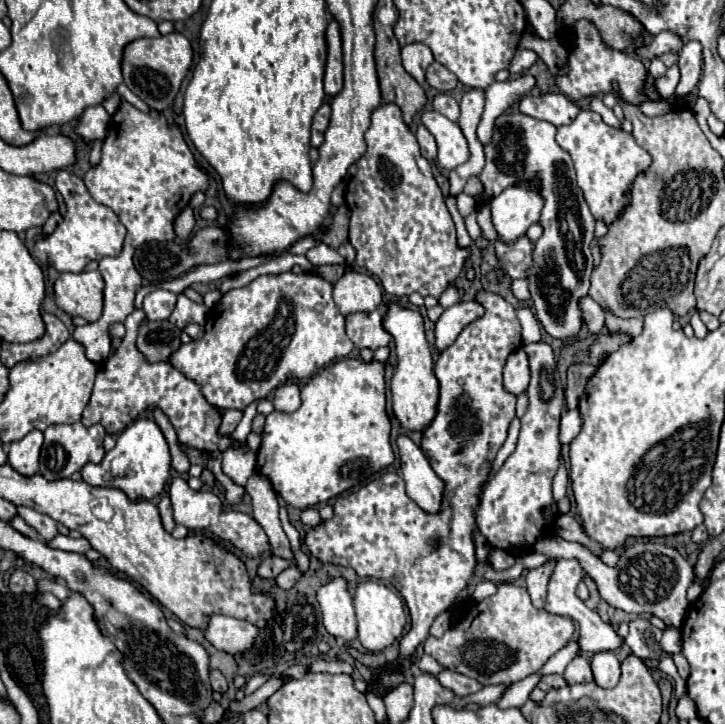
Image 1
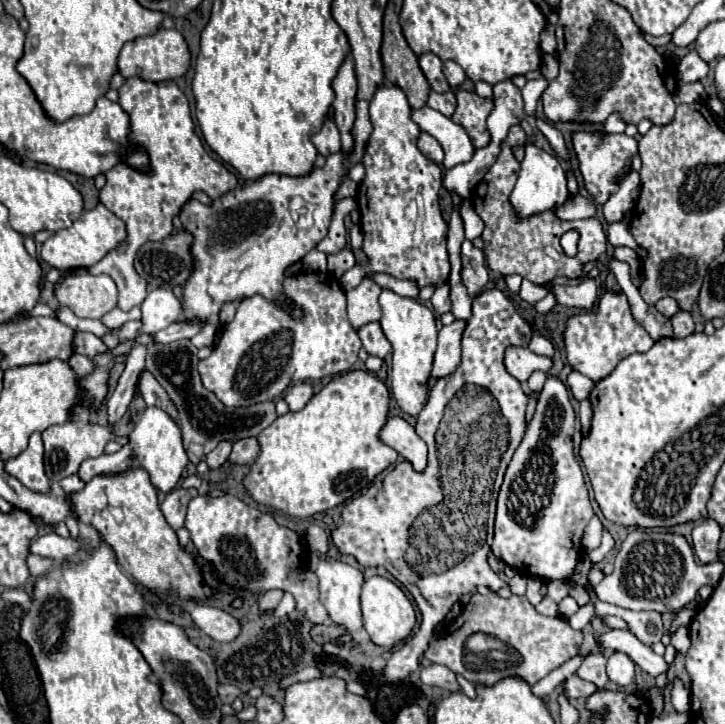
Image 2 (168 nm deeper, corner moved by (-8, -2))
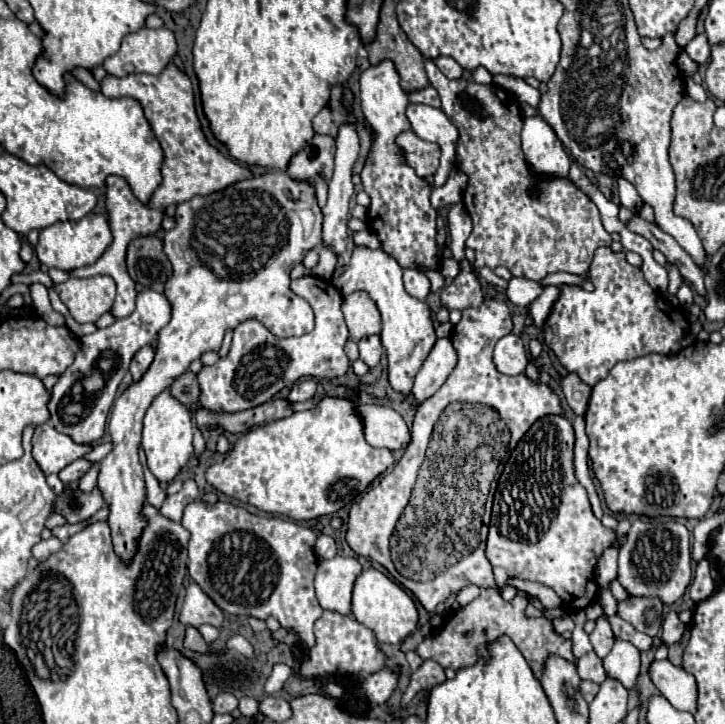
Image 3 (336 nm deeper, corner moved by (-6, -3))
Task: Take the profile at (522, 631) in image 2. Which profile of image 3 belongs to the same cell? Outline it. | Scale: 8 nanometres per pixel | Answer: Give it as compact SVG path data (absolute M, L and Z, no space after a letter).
M482 589L480 597L476 597L472 603L468 603L466 607L456 611L456 623L454 623L454 615L452 619L434 635L428 635L418 647L416 653L422 659L432 659L436 663L440 663L442 667L452 667L452 669L462 669L468 665L474 665L478 655L486 655L486 643L498 639L500 635L508 635L514 645L518 647L518 651L524 655L524 659L528 661L528 665L532 667L534 675L540 679L542 669L544 669L544 661L548 655L560 655L568 661L574 659L572 655L572 641L564 639L562 635L556 635L552 629L552 623L546 617L538 617L538 619L530 619L526 617L526 597L524 595L516 595L512 601L504 601L498 589Z

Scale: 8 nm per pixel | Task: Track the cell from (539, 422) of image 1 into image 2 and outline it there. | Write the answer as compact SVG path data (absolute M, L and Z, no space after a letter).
M548 376L526 436L504 474L492 552L524 576L570 578L582 552L582 532L594 516L582 470L572 452L574 418L568 388L556 376Z

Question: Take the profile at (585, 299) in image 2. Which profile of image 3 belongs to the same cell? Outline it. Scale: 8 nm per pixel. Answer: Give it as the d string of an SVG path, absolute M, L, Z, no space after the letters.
M512 277L508 281L508 287L506 287L506 297L508 301L512 301L514 305L522 305L526 307L528 303L532 303L540 293L542 293L542 285L536 283L536 281L530 281L530 279L518 279L518 277Z

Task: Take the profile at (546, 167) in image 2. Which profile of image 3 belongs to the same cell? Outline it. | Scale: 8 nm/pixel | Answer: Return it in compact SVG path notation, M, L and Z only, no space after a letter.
M526 117L522 129L522 149L530 169L538 175L566 177L570 171L570 155L564 151L562 141L554 129L540 117Z

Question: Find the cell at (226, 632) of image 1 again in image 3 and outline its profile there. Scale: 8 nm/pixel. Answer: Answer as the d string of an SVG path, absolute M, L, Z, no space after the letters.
M190 583L186 587L186 599L184 599L184 607L180 611L180 621L184 625L192 625L192 627L200 627L204 623L210 623L214 627L222 625L222 609L218 605L214 605L214 601L198 587L198 583Z

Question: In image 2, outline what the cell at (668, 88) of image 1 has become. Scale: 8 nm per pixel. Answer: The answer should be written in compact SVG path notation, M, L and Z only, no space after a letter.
M692 50L688 52L680 64L678 64L678 80L680 84L690 84L690 82L698 82L708 74L708 64L704 60L700 60L700 56Z

